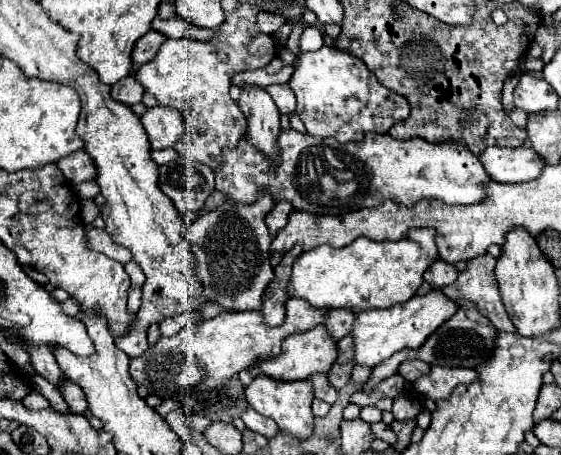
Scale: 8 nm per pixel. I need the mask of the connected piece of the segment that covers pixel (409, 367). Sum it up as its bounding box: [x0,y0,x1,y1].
[397,360,431,382]

